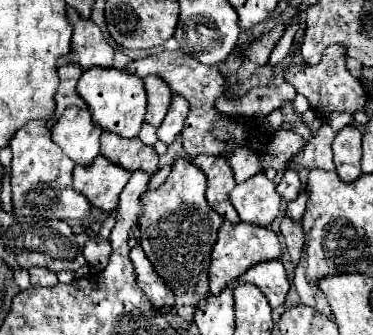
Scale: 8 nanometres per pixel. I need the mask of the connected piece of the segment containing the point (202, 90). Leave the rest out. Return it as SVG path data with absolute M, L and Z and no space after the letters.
M161 51L145 59L135 59L125 67L125 71L129 71L131 75L137 75L139 79L145 79L147 75L157 75L169 85L173 95L181 95L187 99L189 115L185 119L185 129L181 137L183 137L183 149L191 157L197 157L201 153L227 157L237 147L249 147L261 155L271 141L271 135L267 135L261 129L261 123L257 119L253 117L251 119L231 119L215 111L215 99L225 95L223 75L215 67L203 65L197 59L191 59L189 55L185 55L183 51Z

